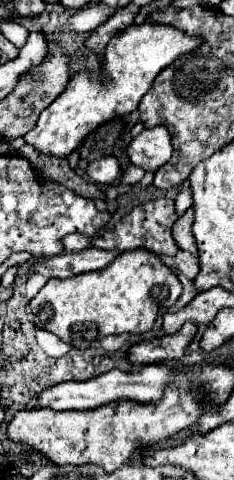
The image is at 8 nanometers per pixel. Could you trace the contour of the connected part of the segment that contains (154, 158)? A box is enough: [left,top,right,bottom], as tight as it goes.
[128,127,172,173]

